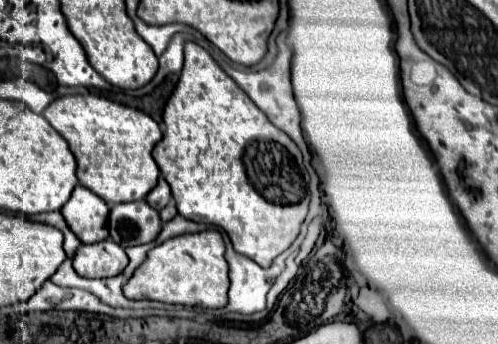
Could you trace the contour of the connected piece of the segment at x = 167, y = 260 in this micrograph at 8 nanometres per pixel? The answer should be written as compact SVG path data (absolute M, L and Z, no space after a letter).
M209 229L193 235L173 237L149 251L147 261L123 287L129 299L153 299L163 303L221 309L227 305L229 265L225 261L225 243L219 231Z

